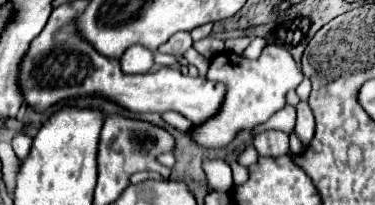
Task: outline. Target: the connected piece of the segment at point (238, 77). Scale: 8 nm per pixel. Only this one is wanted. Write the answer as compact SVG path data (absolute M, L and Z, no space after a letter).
M265 45L261 57L255 61L231 51L223 51L211 59L207 79L227 85L227 93L223 105L219 107L219 113L215 113L215 117L209 117L203 125L195 125L191 129L191 139L207 149L225 149L233 143L239 131L253 129L277 113L285 105L285 93L303 81L303 73L287 49L279 45Z

